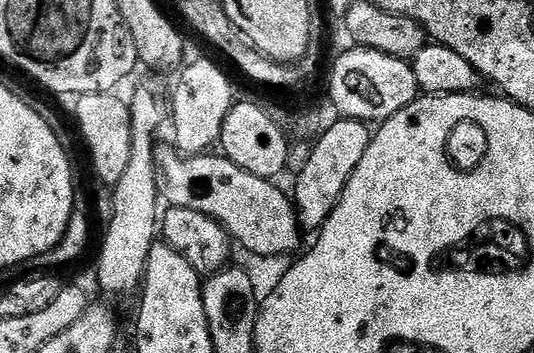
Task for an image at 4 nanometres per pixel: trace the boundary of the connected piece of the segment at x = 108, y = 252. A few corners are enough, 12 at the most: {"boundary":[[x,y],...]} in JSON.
{"boundary":[[130,97],[130,163],[112,189],[96,281],[135,294],[158,240],[156,132],[166,109]]}

